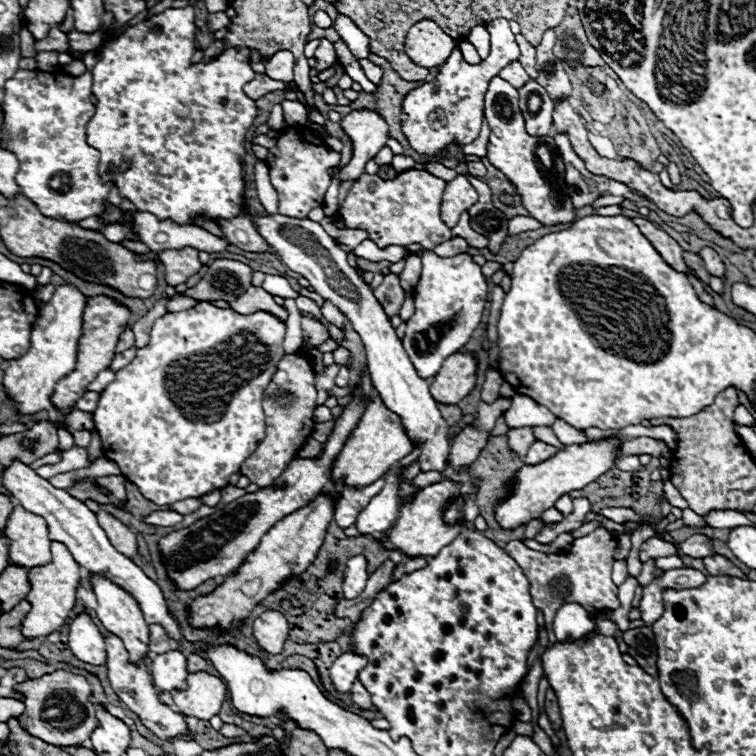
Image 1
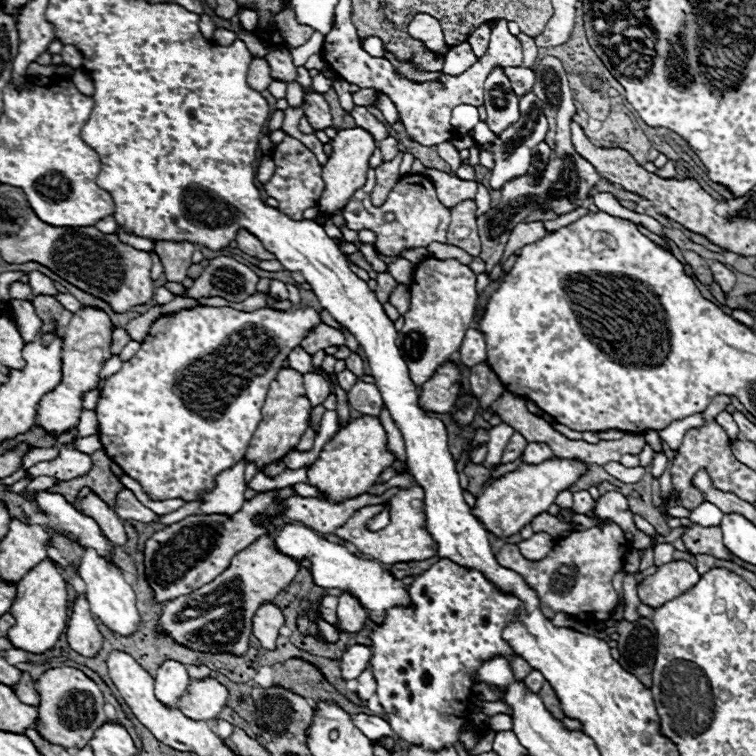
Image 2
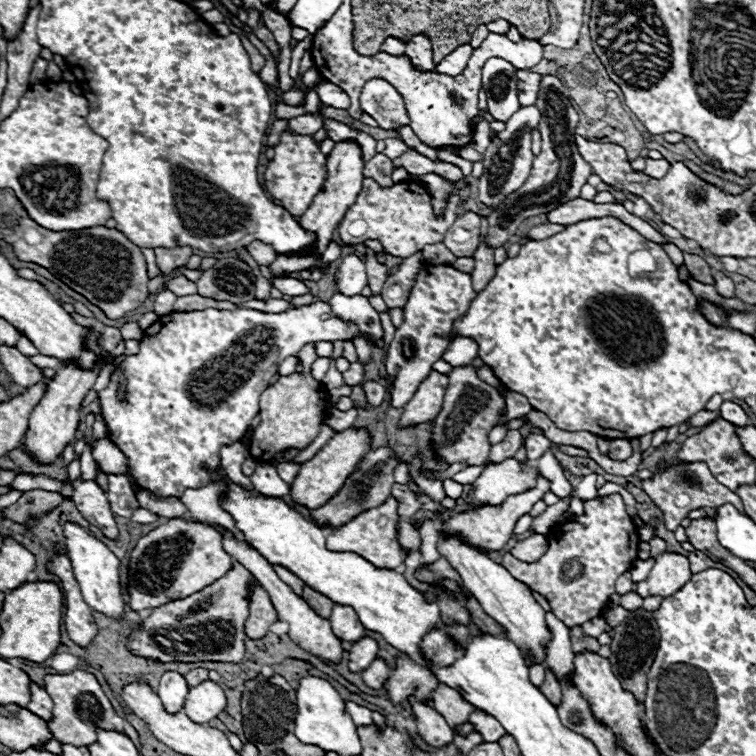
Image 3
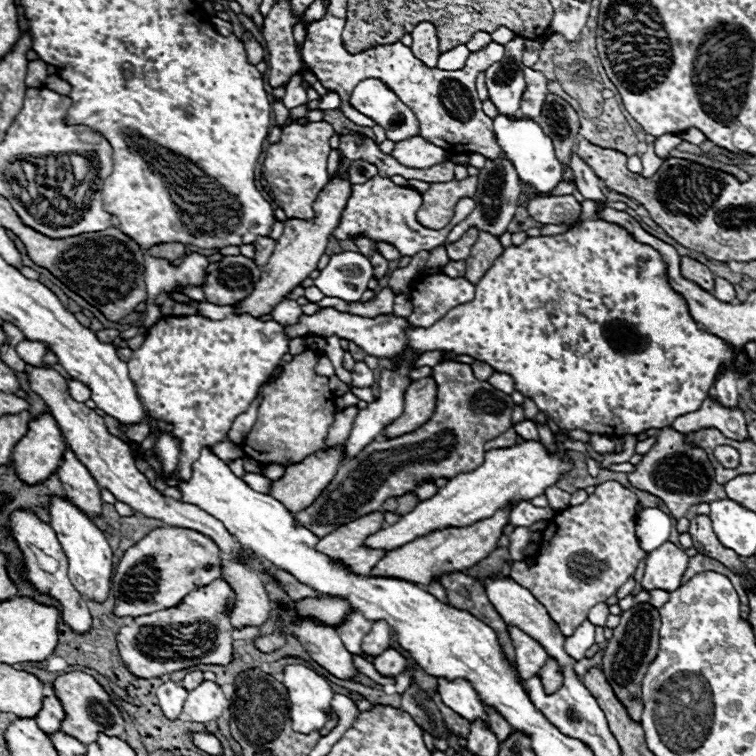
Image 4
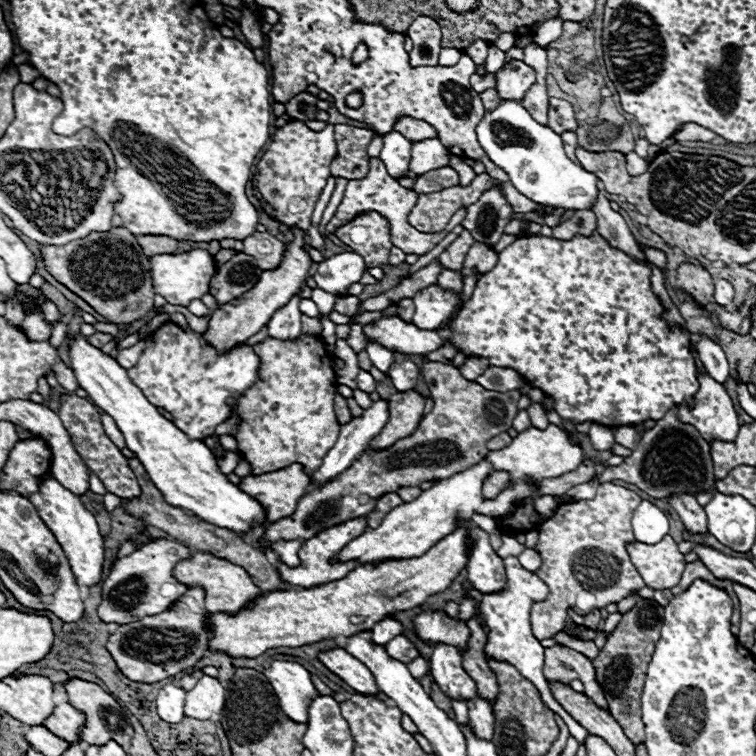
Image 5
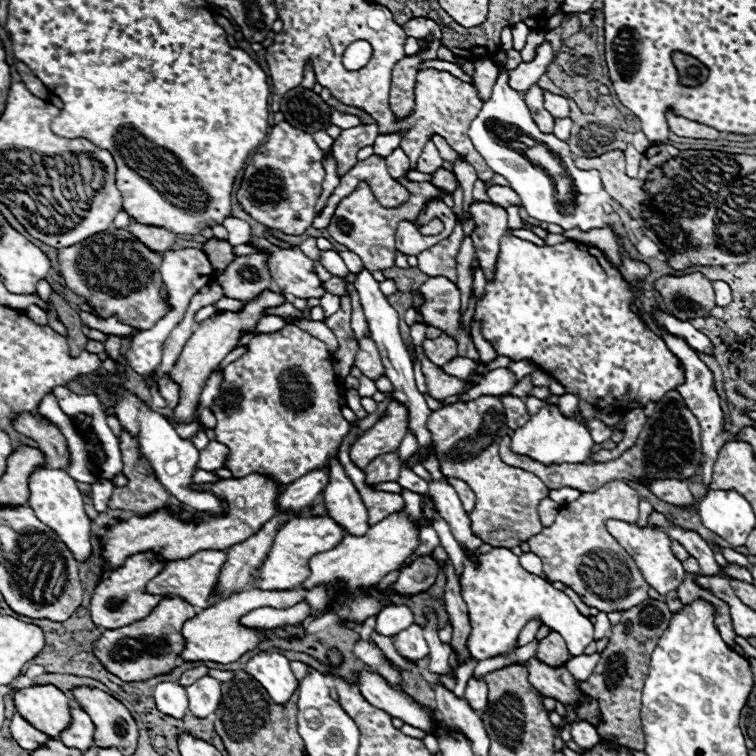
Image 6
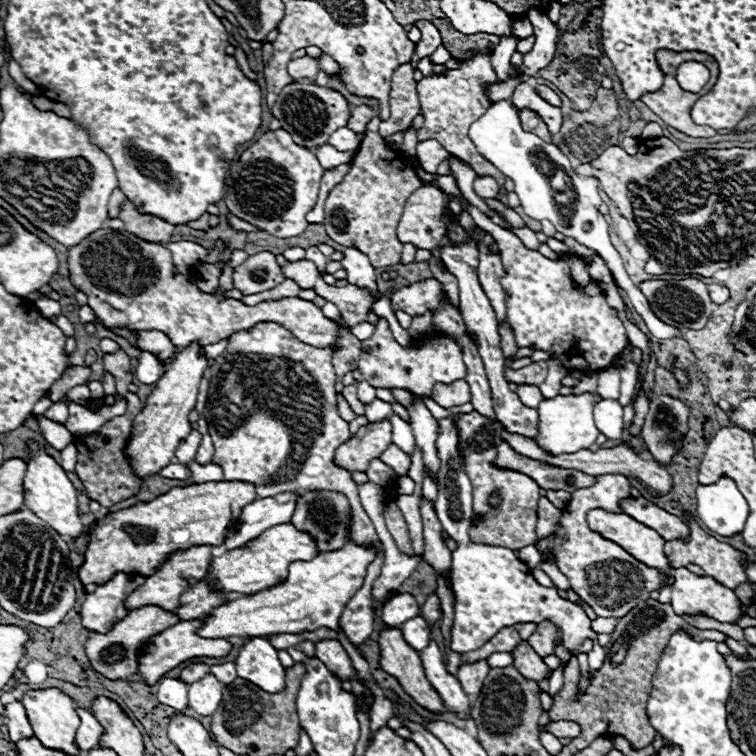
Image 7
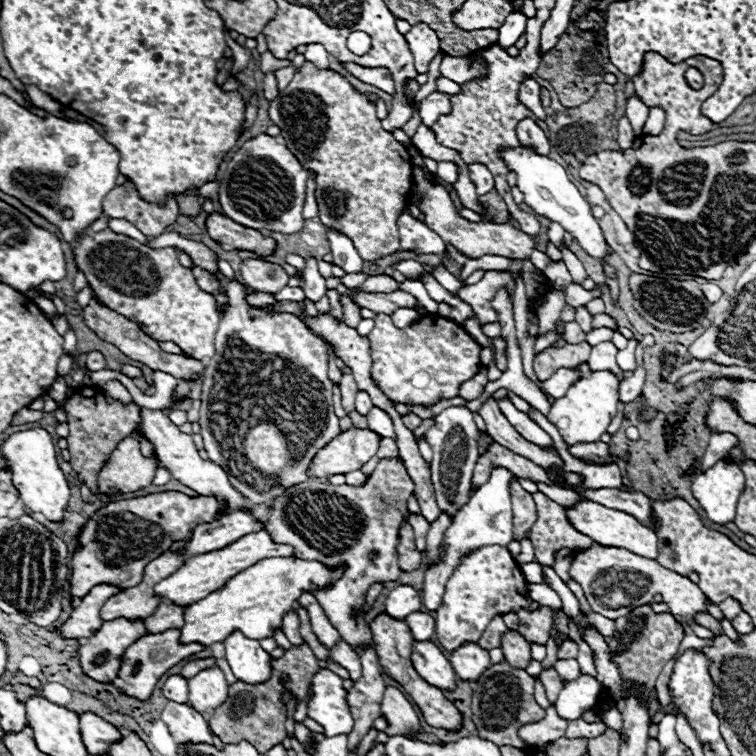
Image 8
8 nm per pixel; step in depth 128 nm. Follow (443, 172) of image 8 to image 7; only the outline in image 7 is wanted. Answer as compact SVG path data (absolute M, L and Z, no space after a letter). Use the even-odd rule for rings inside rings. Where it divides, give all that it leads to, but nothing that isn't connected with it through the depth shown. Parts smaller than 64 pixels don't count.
M450 158L450 174L458 180L458 186L462 188L464 196L468 198L468 202L470 202L472 206L476 206L482 214L489 217L495 224L505 228L505 222L495 212L490 210L487 204L482 202L482 198L476 196L476 192L472 190L472 182L476 180L476 174L474 174L474 170L472 170L470 166L466 166L466 164L460 162L458 158Z

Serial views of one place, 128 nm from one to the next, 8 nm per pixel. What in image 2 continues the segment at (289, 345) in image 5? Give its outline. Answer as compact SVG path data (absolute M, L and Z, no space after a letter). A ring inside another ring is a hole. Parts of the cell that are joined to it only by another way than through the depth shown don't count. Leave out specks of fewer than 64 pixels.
M320 322L316 328L312 328L312 330L308 332L308 336L300 342L300 346L302 346L306 352L314 354L314 352L318 352L318 350L324 350L326 346L342 346L344 342L346 342L344 336L342 336L336 328L330 328L328 324ZM284 366L274 378L272 386L268 388L266 402L262 406L262 422L250 442L250 450L246 452L246 462L254 462L262 472L272 462L284 458L300 442L302 434L308 430L310 412L312 412L312 404L306 396L302 374L290 366Z

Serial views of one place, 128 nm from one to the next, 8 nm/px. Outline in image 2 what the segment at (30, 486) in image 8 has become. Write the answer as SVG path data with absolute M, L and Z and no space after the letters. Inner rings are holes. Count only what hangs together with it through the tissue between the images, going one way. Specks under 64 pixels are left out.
M84 550L78 574L86 582L86 598L88 598L92 614L100 618L102 624L106 624L110 630L114 630L116 634L124 638L134 634L140 626L140 614L136 608L136 594L132 586L124 580L124 574L116 566L108 564L104 558L98 558L94 550Z

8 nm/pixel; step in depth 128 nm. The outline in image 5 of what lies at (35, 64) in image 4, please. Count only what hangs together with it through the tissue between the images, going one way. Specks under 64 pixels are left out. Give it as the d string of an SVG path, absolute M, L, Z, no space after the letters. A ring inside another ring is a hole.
M20 64L20 66L18 66L18 72L20 72L20 80L22 80L24 84L32 84L36 78L42 76L32 64Z

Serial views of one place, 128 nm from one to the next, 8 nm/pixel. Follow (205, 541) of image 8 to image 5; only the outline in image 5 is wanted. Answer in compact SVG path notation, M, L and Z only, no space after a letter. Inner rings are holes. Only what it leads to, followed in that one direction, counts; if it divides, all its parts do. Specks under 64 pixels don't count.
M378 400L370 408L366 408L360 418L354 418L352 422L344 424L338 434L338 442L334 444L330 454L326 454L324 464L312 474L312 482L316 486L322 486L330 478L348 470L354 460L358 460L358 456L368 448L372 438L380 434L388 418L388 400Z

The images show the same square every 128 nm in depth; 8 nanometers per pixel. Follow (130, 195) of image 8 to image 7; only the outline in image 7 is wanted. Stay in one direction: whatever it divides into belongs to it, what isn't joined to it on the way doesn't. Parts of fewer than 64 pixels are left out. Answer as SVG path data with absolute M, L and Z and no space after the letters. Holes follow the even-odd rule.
M124 202L120 216L118 216L126 226L128 232L136 234L138 238L146 240L146 242L154 242L154 244L162 244L162 242L170 242L174 226L170 226L168 222L162 222L160 218L152 218L150 214L142 216L134 210L132 202Z

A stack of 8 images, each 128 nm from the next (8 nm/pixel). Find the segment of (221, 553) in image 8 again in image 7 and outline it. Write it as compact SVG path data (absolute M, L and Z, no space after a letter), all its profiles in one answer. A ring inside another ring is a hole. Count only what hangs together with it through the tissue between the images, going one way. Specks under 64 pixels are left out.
M290 522L272 526L264 530L254 542L248 546L236 548L226 552L224 556L214 558L208 576L214 580L216 588L224 588L226 592L242 592L242 594L256 594L270 586L276 586L288 578L288 566L296 560L310 560L318 556L318 546L308 532L296 530Z

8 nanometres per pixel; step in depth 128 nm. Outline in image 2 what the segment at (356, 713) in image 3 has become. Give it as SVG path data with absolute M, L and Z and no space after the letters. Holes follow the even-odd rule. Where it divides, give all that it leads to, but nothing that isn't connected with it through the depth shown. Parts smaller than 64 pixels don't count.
M354 714L352 716L352 722L354 726L364 734L368 736L370 740L378 738L378 736L392 736L392 728L386 720L378 718L378 716L368 716L368 714Z

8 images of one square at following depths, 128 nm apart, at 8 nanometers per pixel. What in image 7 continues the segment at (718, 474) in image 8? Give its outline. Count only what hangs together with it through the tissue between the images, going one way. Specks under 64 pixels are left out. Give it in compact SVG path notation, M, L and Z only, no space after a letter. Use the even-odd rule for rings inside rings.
M720 478L718 484L698 486L698 518L720 536L734 536L744 530L750 514L746 498L730 478Z

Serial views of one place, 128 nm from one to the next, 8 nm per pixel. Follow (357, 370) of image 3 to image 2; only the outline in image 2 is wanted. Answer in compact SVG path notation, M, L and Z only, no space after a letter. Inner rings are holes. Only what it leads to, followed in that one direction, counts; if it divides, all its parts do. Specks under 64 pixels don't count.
M342 370L342 372L338 372L338 374L336 374L336 378L338 378L340 388L342 388L342 390L346 390L346 392L356 384L356 376L354 376L350 370Z

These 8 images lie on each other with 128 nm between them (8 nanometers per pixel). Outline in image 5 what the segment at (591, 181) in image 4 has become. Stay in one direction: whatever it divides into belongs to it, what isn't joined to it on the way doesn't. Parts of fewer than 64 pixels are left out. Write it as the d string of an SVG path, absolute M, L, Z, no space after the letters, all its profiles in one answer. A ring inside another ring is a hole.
M568 132L568 134L562 134L562 140L564 140L564 150L566 150L566 156L572 160L572 162L578 162L576 160L576 154L574 154L574 150L576 150L576 134L574 132ZM598 192L596 196L596 204L592 206L592 212L596 216L596 224L598 224L598 232L612 244L618 246L620 250L626 250L626 254L630 254L632 258L638 258L642 262L646 262L644 254L640 252L634 236L630 234L626 220L614 212L610 208L610 202L606 200L606 196L602 192Z

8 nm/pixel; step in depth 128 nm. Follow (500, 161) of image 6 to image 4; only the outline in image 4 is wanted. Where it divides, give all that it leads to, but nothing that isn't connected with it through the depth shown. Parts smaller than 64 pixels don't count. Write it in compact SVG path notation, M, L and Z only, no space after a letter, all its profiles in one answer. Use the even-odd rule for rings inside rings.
M498 114L494 120L494 134L498 138L498 144L500 148L506 152L506 156L516 164L516 170L518 170L518 176L522 178L524 184L532 184L536 190L542 190L542 192L550 192L562 178L570 178L574 180L574 174L572 170L568 168L568 172L564 174L564 168L562 164L554 158L554 148L552 148L552 142L550 138L542 132L542 128L532 122L532 120L518 120L518 122L512 122L510 118Z

